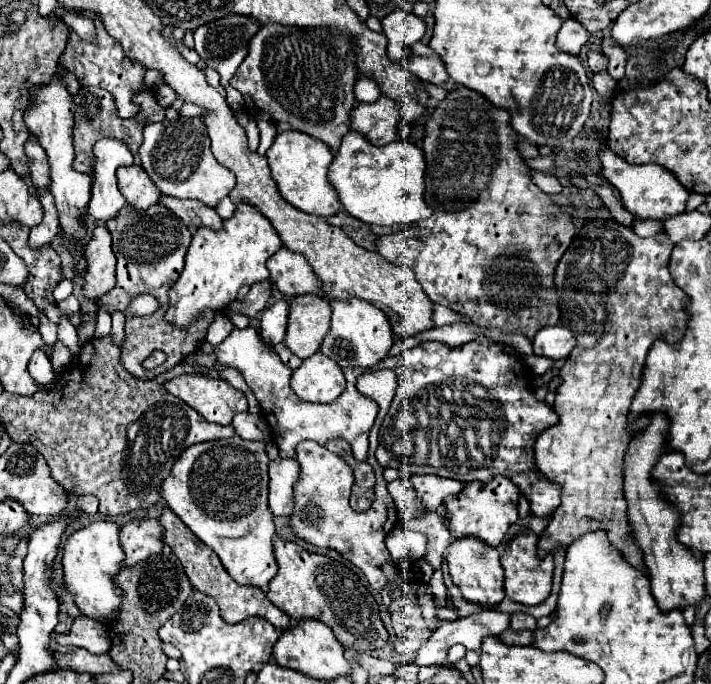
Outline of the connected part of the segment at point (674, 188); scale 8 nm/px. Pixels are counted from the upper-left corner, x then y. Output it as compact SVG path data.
M602 146L600 160L602 160L604 178L620 192L624 208L636 218L664 222L686 210L690 192L674 178L674 174L670 174L670 170L664 170L662 166L654 166L654 164L634 166L634 164L622 162L622 158L618 158L612 150L608 150L608 146Z

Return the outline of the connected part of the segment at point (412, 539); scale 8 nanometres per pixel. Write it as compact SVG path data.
M394 528L386 536L386 548L394 564L410 564L426 554L426 536L410 528Z

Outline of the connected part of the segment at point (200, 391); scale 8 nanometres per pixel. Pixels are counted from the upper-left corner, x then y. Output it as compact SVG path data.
M184 374L166 382L166 390L192 406L202 418L220 426L230 424L234 414L248 410L244 394L220 378Z

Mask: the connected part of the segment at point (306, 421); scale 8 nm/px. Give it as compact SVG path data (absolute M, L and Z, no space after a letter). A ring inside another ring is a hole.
M248 326L244 330L234 328L230 332L230 336L216 346L214 354L216 354L216 362L220 366L236 368L244 376L244 380L250 386L250 390L254 392L254 396L258 398L258 402L264 410L264 416L272 428L272 436L274 436L274 442L280 450L280 458L294 458L296 444L302 440L314 440L314 442L324 445L324 442L328 442L328 440L344 438L352 446L354 458L366 460L368 432L374 424L378 406L374 400L362 396L356 390L356 381L358 376L362 374L362 368L355 367L343 370L346 387L338 400L334 400L330 404L308 404L308 402L302 402L290 390L292 370L288 366L282 366L282 360L278 358L278 354L270 346L266 346L262 342L262 338L258 338L258 332L252 326ZM320 406L322 406L322 414L320 414ZM347 423L350 423L350 426L346 425Z

